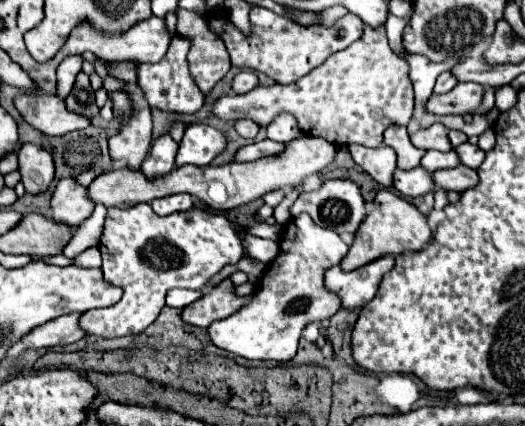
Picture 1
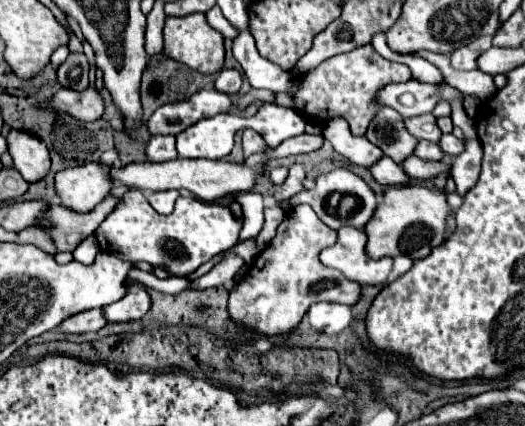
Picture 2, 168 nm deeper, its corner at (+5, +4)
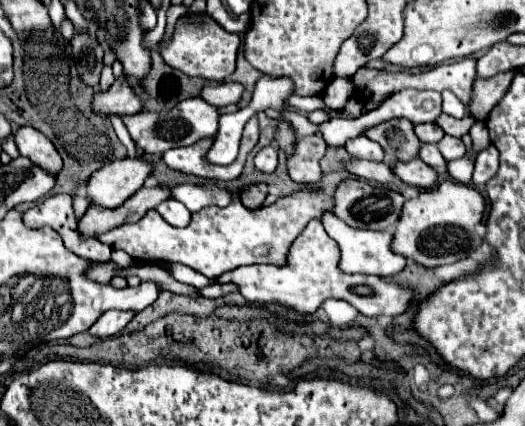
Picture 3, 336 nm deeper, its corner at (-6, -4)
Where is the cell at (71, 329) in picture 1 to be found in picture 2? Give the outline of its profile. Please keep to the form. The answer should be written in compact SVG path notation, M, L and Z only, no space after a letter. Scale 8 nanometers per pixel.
M99 308L95 310L85 310L85 312L79 312L75 316L69 316L65 318L61 324L59 324L59 332L63 334L85 334L85 332L97 332L99 328L103 328L107 322L101 314Z

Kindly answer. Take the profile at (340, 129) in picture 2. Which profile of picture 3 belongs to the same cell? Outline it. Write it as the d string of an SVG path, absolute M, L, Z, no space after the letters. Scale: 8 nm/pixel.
M358 136L358 138L348 140L348 144L344 144L344 148L348 150L348 154L352 158L364 158L364 160L374 160L374 162L380 162L384 158L380 144L368 140L366 136Z

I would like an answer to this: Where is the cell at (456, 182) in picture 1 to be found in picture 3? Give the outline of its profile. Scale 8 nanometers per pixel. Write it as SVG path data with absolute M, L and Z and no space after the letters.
M412 158L410 162L396 162L392 166L392 172L396 172L396 176L412 186L418 186L422 190L432 188L436 184L436 172L434 168L430 168L428 164L424 164L420 158Z

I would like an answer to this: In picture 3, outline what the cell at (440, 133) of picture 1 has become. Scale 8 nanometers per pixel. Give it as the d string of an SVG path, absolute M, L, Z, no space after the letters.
M434 122L418 124L418 126L414 126L414 132L420 138L420 142L434 142L434 144L440 142L442 136L444 136L444 130L438 124L434 124Z

